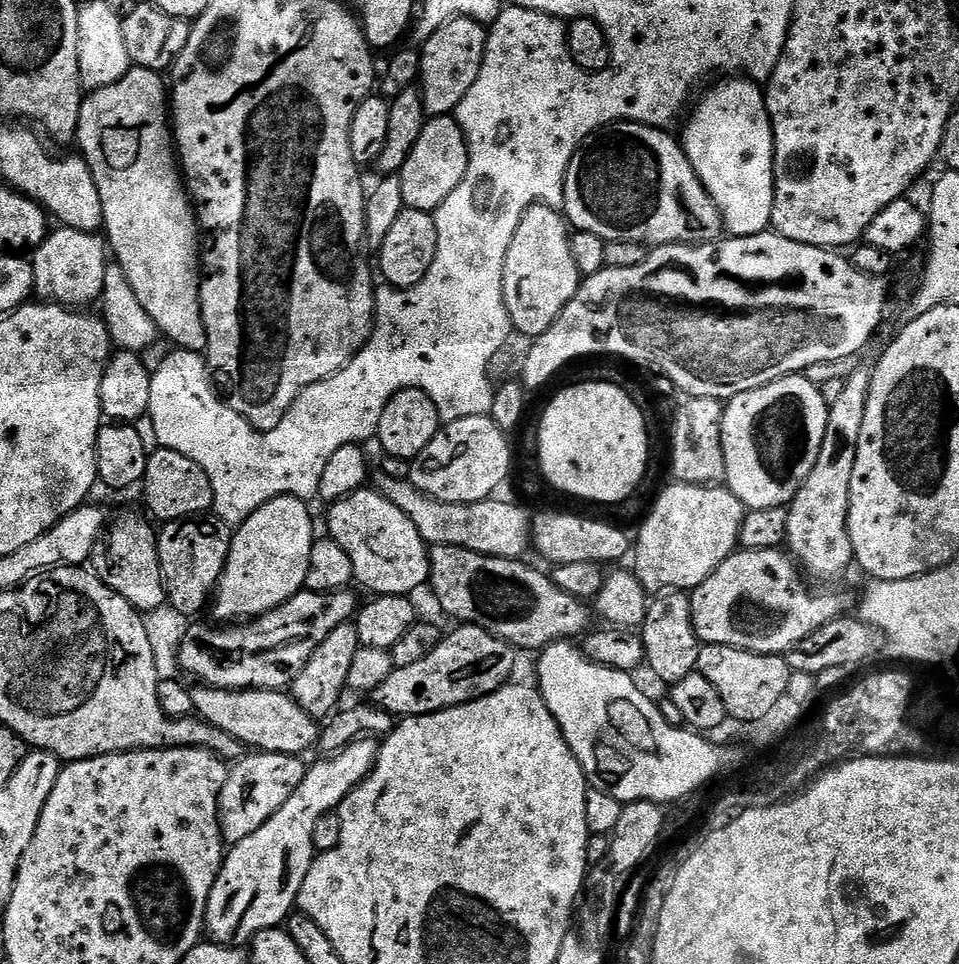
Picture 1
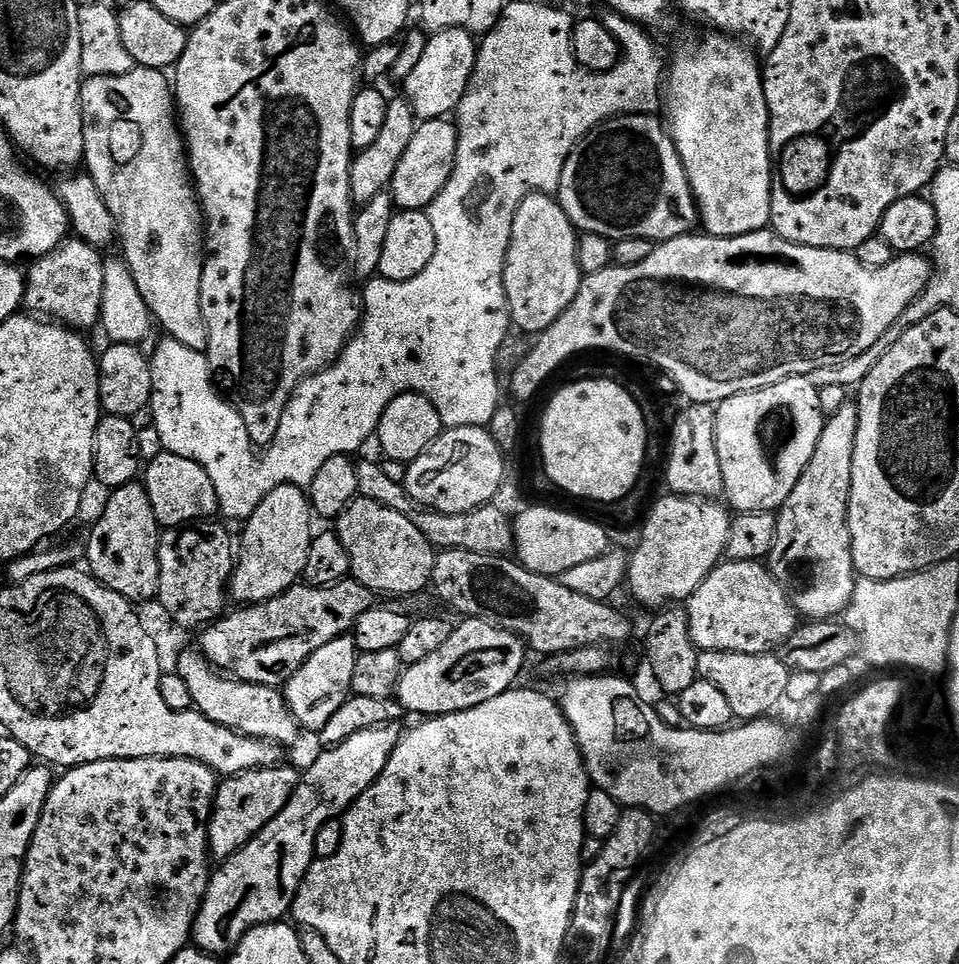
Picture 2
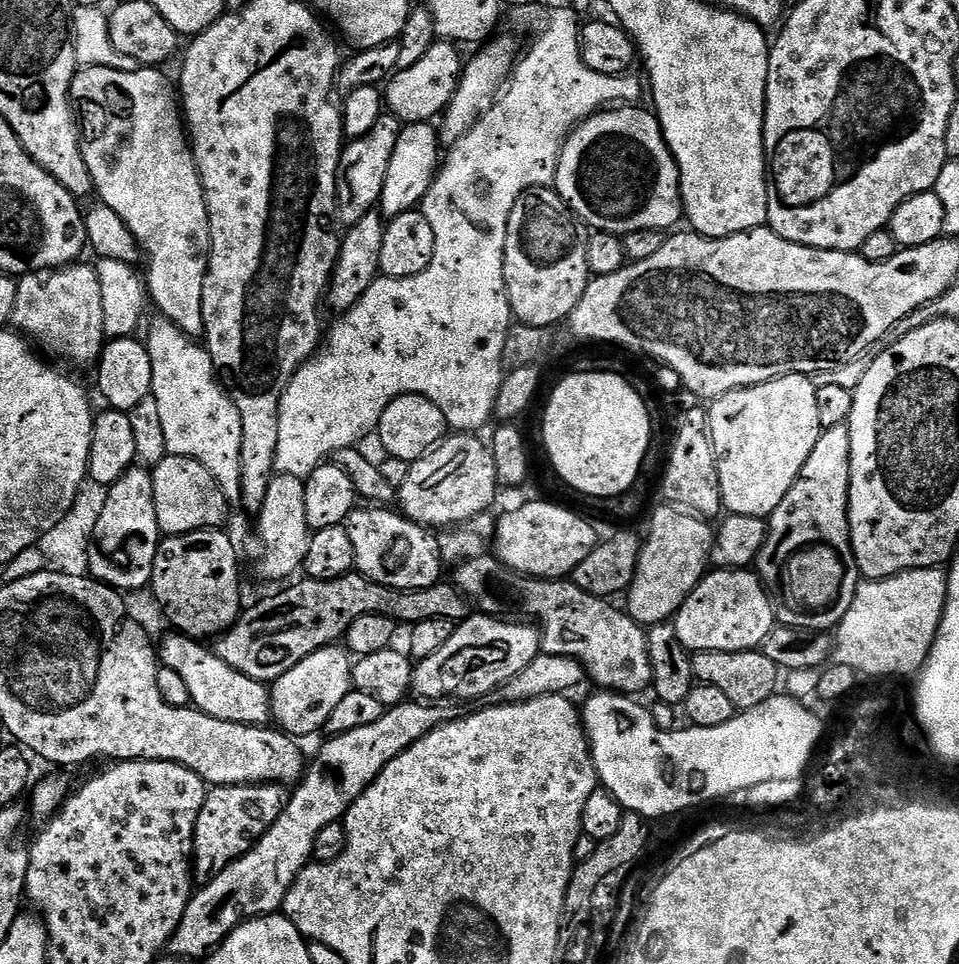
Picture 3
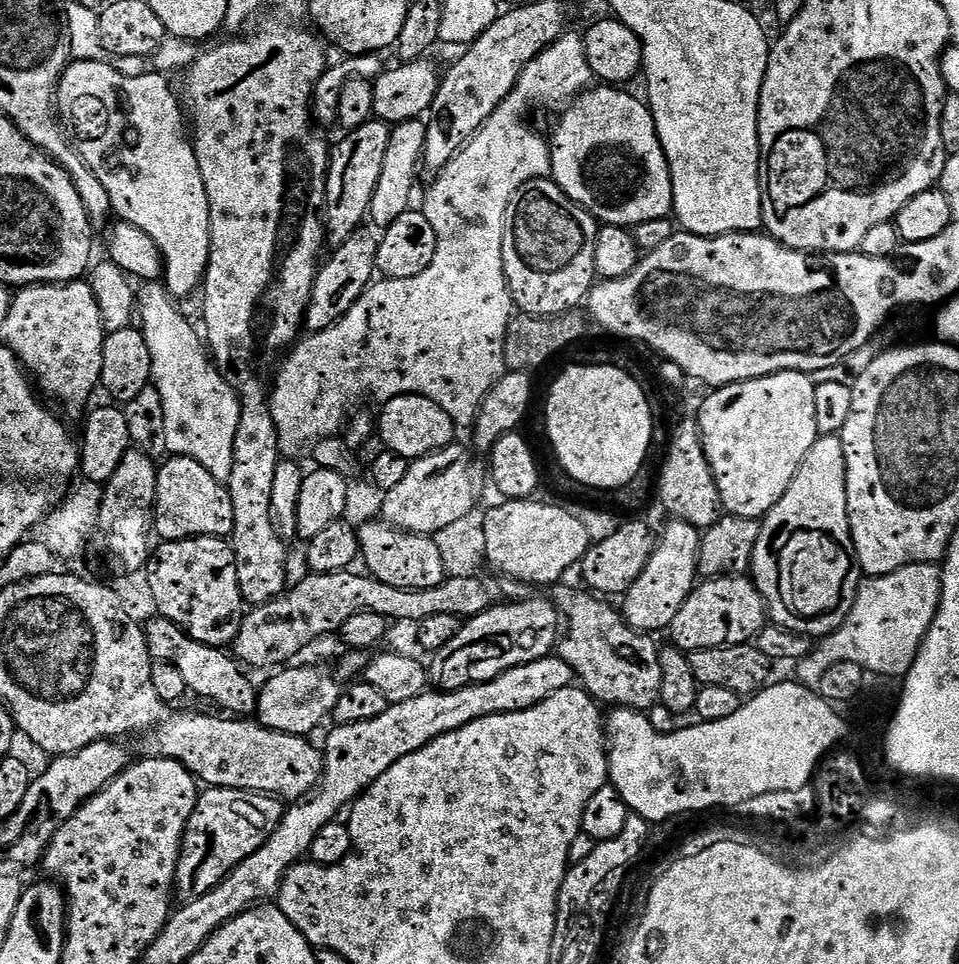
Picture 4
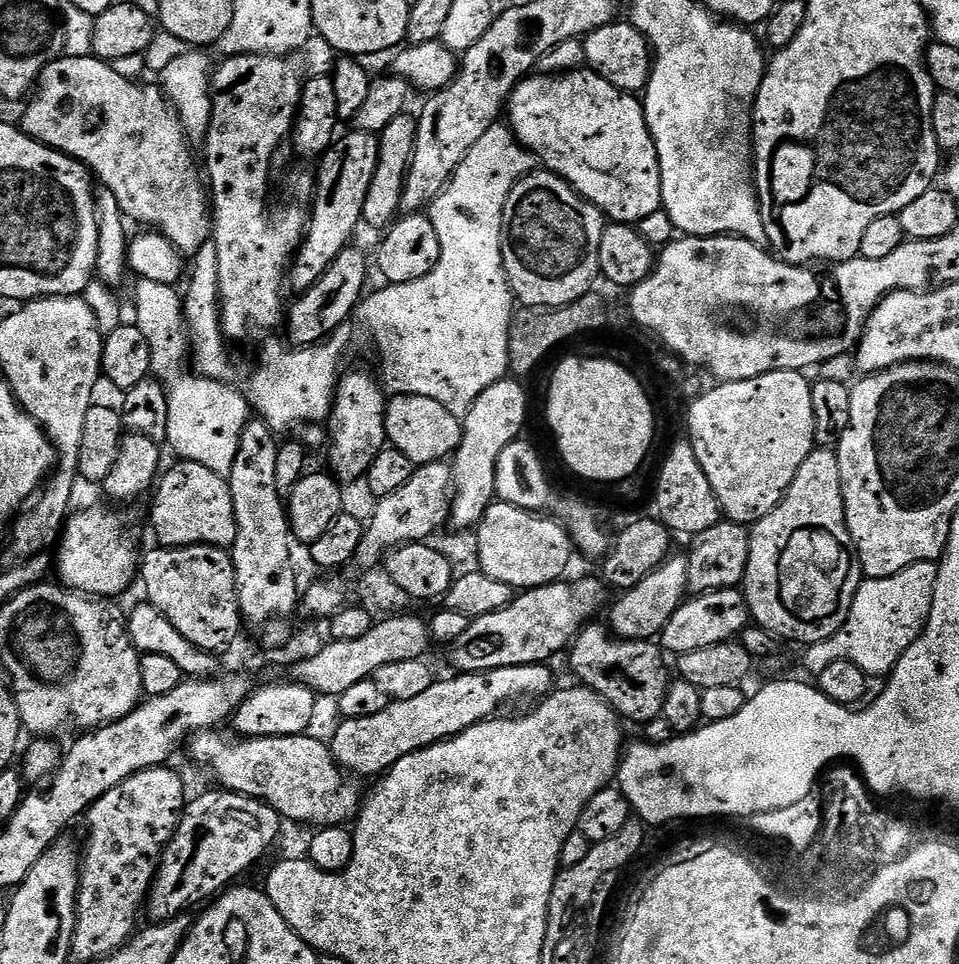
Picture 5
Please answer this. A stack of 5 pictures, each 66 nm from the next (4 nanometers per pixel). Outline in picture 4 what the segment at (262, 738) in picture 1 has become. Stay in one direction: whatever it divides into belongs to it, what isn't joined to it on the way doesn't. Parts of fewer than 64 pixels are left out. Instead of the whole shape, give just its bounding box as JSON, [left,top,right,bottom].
[143,615,257,718]

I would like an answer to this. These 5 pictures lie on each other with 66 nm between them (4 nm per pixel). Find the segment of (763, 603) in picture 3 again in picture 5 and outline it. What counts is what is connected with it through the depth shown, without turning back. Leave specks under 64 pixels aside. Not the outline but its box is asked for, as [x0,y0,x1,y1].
[658,587,749,656]

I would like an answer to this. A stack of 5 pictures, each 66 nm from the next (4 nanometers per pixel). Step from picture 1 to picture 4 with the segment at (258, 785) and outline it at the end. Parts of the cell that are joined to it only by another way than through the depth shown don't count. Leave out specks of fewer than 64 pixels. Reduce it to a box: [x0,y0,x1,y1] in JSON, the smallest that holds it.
[175,787,285,902]

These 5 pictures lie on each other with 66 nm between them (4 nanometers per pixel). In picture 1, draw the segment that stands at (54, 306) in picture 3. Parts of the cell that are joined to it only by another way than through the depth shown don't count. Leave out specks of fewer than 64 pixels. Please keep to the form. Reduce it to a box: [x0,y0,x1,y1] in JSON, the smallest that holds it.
[30,226,110,310]

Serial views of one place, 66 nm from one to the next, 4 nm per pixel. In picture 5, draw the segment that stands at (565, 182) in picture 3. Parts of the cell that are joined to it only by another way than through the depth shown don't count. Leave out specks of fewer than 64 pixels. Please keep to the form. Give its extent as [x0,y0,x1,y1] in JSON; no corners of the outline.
[506,70,662,225]

